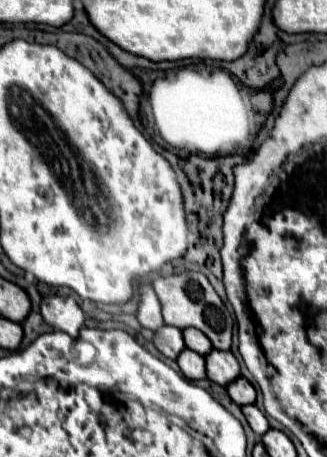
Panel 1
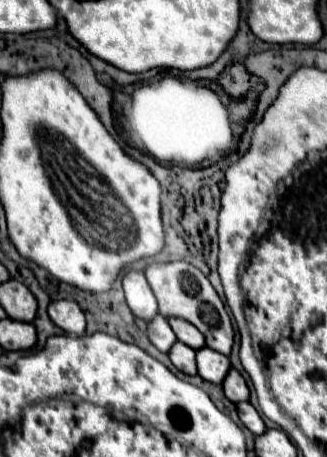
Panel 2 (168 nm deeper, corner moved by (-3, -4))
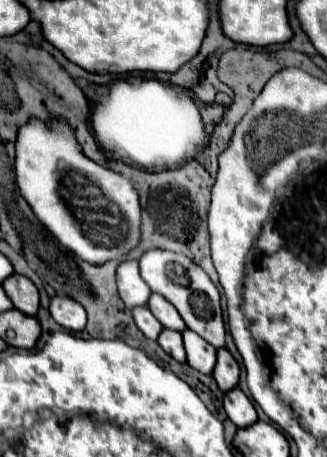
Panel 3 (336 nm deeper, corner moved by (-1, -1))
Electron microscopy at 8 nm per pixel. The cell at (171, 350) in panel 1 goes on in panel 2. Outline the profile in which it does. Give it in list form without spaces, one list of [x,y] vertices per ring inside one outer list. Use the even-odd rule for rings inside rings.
[[[157,314],[151,322],[147,322],[147,336],[149,336],[151,344],[165,354],[177,342],[177,336],[175,336],[173,328],[169,326],[169,322],[161,314]]]

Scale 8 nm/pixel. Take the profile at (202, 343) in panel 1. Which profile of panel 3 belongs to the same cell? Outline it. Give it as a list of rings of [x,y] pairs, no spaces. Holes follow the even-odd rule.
[[[151,293],[147,307],[167,329],[175,329],[175,331],[185,329],[185,323],[181,323],[181,315],[177,315],[177,311],[173,311],[173,307],[169,307],[169,303],[165,303],[165,299],[161,299],[161,295]]]

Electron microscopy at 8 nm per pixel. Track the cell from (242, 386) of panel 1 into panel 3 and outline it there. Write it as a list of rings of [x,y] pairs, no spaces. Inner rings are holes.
[[[227,349],[217,351],[217,363],[213,367],[213,377],[219,385],[219,389],[231,391],[239,383],[239,363],[233,359],[233,355]]]

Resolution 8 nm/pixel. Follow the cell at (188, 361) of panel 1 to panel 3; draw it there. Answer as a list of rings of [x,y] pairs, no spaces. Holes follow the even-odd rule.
[[[163,329],[157,343],[177,361],[185,361],[185,349],[183,349],[183,339],[181,339],[181,333],[177,331],[171,331],[171,329]]]

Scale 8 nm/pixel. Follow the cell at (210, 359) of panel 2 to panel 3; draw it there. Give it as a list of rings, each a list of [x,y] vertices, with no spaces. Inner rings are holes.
[[[185,329],[183,333],[183,345],[185,345],[185,353],[187,353],[187,363],[201,371],[201,373],[207,373],[211,375],[213,371],[213,363],[215,363],[215,347],[209,345],[203,337],[199,337],[197,333]]]

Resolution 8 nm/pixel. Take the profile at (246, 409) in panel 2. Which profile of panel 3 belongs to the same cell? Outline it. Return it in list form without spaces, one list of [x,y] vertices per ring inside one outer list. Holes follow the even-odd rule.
[[[239,387],[225,393],[223,407],[227,411],[227,417],[237,427],[249,427],[249,425],[253,425],[257,421],[257,411],[255,411],[251,399]]]

